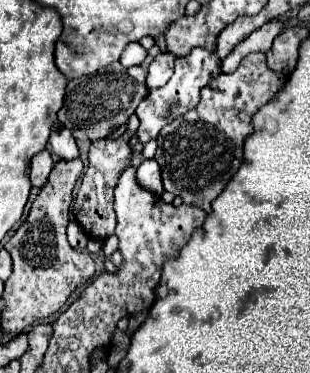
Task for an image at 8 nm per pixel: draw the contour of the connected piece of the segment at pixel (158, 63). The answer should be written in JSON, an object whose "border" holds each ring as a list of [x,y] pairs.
{"border":[[[161,51],[149,65],[149,73],[147,73],[147,87],[155,89],[161,87],[169,81],[169,77],[173,75],[173,67],[175,67],[175,53],[171,51]]]}

